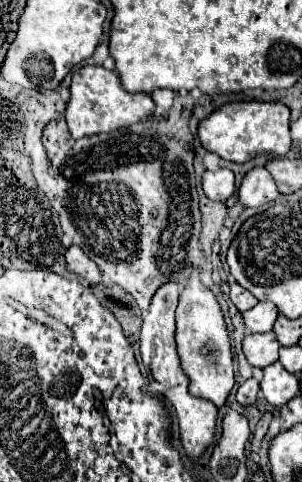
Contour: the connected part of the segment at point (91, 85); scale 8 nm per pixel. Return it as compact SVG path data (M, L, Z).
M83 65L73 73L71 81L71 97L67 101L67 127L75 139L107 133L113 129L121 129L125 125L133 125L137 121L145 121L153 115L155 103L145 93L127 93L121 87L121 81L115 71L109 71L101 65Z

